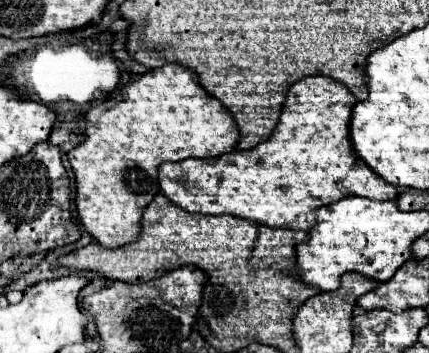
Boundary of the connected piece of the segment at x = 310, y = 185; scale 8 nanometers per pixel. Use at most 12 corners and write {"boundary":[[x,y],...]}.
{"boundary":[[293,84],[269,142],[159,166],[187,212],[309,230],[397,198],[349,146],[355,96]]}

